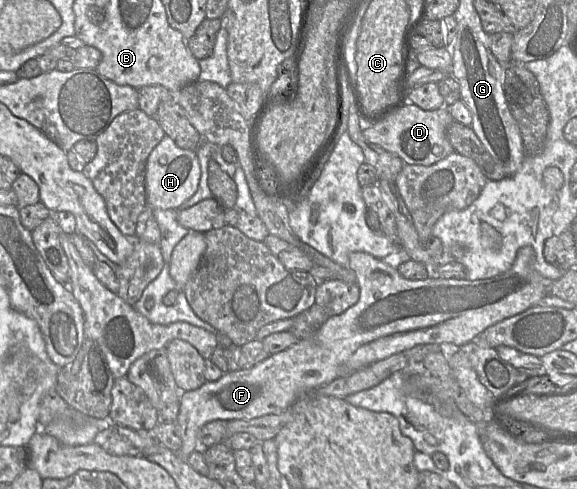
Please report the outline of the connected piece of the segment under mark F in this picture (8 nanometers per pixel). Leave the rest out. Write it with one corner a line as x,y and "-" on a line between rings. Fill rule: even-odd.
524,246
517,252
511,268
487,279
441,279
431,276
424,280
408,280
395,267
365,252
349,255
348,267
354,271
360,289
356,304
340,315
328,317
311,336
299,339
289,348
268,356
264,361
249,369
229,371
217,381
206,381
201,387
180,393
179,413
176,426
180,431
182,447
176,453
187,461
190,454
200,448
199,430
213,420
253,419
268,414
279,414
303,395
333,380
358,371
384,360
394,354
404,352
419,344
439,344
442,349
458,350
458,347
471,342
486,328
515,316
527,309
538,306
540,299
549,294
551,281
534,269
535,251
532,246

